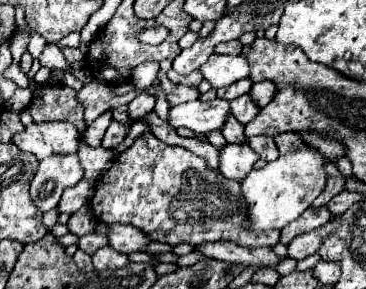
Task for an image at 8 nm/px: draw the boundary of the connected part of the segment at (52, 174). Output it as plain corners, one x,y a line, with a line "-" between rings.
78,155
48,157
40,161
38,171
30,183
30,195
40,211
50,211
58,205
62,191
80,183
84,171
78,163

